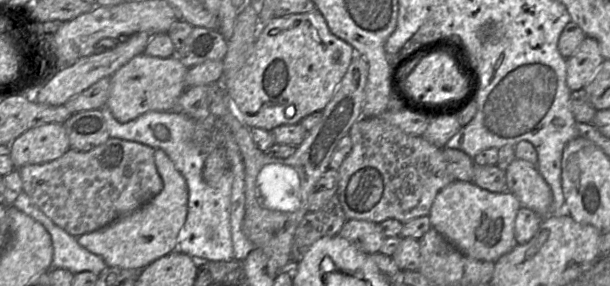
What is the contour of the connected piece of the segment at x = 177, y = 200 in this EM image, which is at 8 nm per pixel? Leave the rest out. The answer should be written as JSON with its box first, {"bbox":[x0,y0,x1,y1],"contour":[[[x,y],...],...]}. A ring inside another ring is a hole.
{"bbox":[77,149,188,270],"contour":[[[154,149],[154,160],[163,181],[161,192],[107,226],[77,237],[81,247],[100,256],[108,267],[142,270],[158,258],[177,250],[178,234],[185,224],[188,211],[187,184],[163,150]]]}

